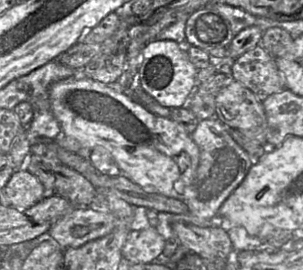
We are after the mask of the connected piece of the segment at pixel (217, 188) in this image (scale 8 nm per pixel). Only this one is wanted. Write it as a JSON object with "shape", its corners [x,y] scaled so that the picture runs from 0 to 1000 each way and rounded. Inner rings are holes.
{"shape":[[[723,441],[660,444],[650,474],[630,496],[660,559],[657,611],[637,678],[604,719],[604,744],[620,763],[614,793],[521,785],[521,848],[541,870],[564,867],[568,830],[617,822],[660,841],[729,841],[736,811],[723,778],[743,741],[799,678],[835,611],[818,567],[772,519],[756,489],[756,467]]]}

